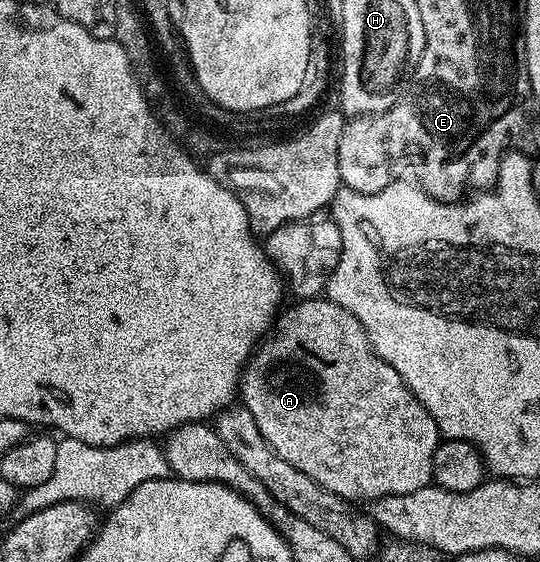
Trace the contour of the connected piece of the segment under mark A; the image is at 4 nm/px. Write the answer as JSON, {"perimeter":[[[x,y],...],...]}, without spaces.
{"perimeter":[[[325,297],[303,299],[293,305],[294,308],[286,313],[284,311],[277,318],[269,334],[255,347],[240,380],[241,406],[246,407],[248,413],[252,413],[252,417],[256,417],[256,429],[260,429],[266,444],[276,453],[280,453],[280,457],[284,457],[284,461],[288,461],[288,465],[296,465],[296,469],[300,469],[300,473],[308,473],[308,477],[312,477],[312,481],[324,485],[324,489],[336,493],[341,499],[347,501],[358,501],[354,499],[373,501],[389,495],[416,493],[416,489],[431,486],[434,477],[432,457],[440,442],[440,432],[436,421],[430,416],[428,409],[424,409],[421,401],[414,396],[412,389],[400,377],[400,373],[396,373],[396,369],[392,369],[392,365],[388,365],[388,361],[384,361],[375,353],[374,346],[368,341],[368,333],[364,333],[364,325],[360,325],[360,321],[356,321],[356,317],[352,317],[352,313],[348,313],[348,309],[336,305]]]}

